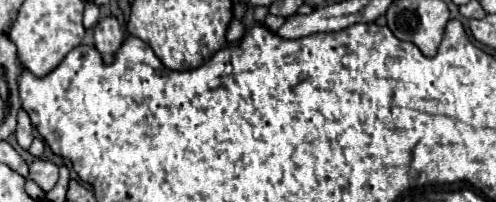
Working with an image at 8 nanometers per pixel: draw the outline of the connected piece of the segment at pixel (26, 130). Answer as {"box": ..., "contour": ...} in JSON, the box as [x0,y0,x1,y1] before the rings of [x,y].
{"box":[16,110,34,150],"contour":[[[20,110],[20,116],[18,116],[18,128],[16,128],[16,140],[18,140],[20,148],[28,150],[30,144],[32,144],[32,138],[34,138],[34,136],[32,136],[32,124],[30,124],[26,112]]]}

